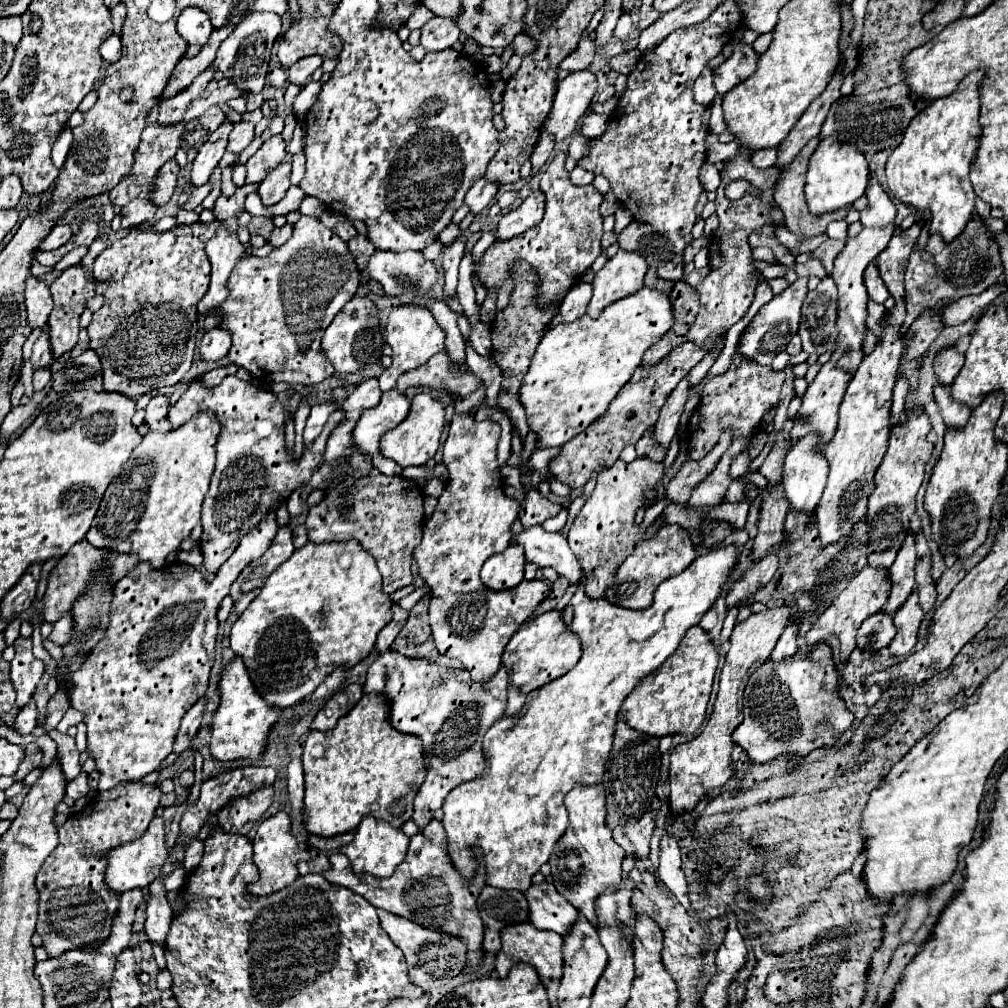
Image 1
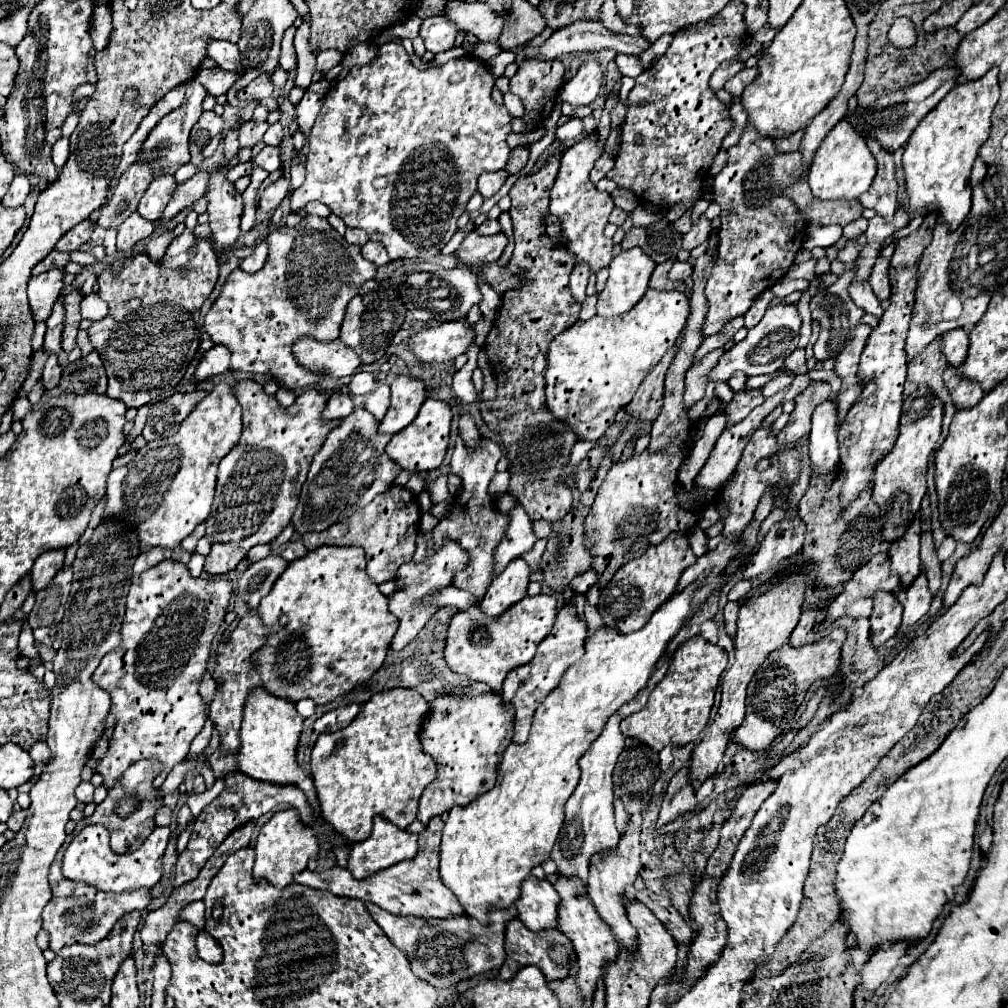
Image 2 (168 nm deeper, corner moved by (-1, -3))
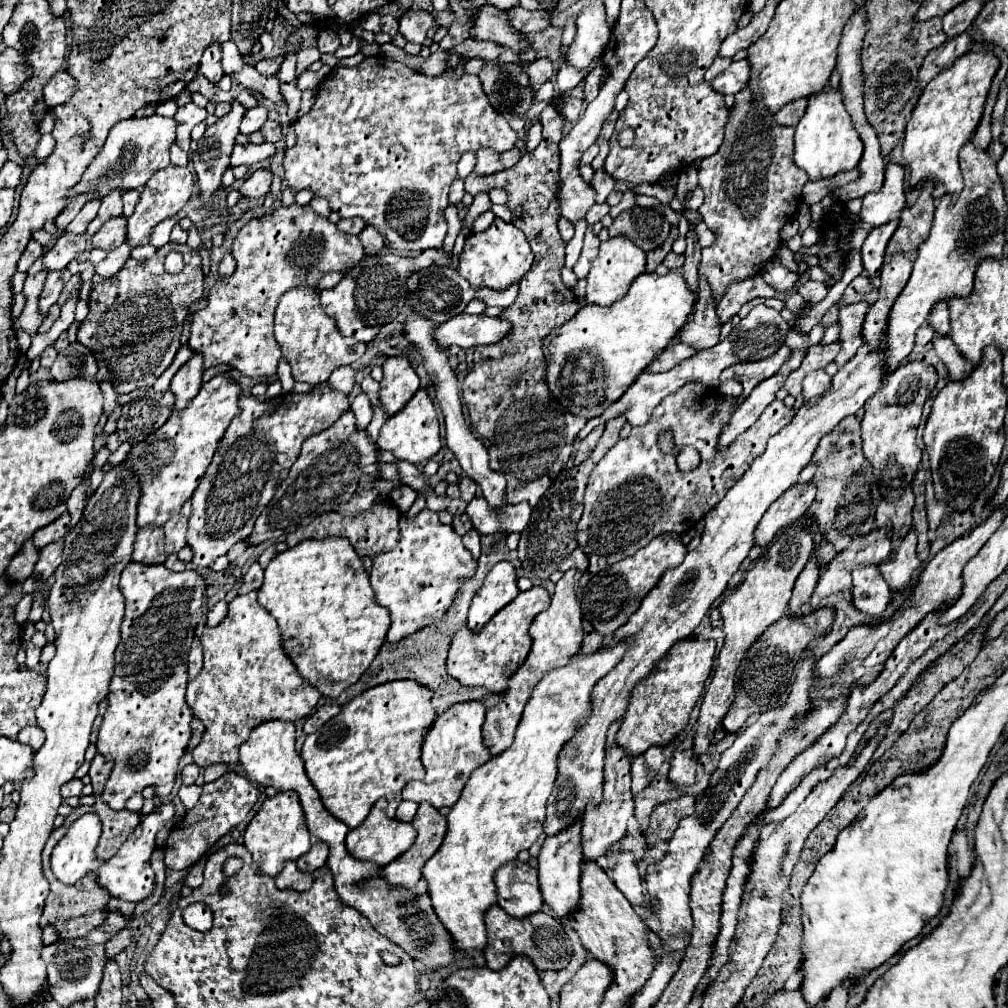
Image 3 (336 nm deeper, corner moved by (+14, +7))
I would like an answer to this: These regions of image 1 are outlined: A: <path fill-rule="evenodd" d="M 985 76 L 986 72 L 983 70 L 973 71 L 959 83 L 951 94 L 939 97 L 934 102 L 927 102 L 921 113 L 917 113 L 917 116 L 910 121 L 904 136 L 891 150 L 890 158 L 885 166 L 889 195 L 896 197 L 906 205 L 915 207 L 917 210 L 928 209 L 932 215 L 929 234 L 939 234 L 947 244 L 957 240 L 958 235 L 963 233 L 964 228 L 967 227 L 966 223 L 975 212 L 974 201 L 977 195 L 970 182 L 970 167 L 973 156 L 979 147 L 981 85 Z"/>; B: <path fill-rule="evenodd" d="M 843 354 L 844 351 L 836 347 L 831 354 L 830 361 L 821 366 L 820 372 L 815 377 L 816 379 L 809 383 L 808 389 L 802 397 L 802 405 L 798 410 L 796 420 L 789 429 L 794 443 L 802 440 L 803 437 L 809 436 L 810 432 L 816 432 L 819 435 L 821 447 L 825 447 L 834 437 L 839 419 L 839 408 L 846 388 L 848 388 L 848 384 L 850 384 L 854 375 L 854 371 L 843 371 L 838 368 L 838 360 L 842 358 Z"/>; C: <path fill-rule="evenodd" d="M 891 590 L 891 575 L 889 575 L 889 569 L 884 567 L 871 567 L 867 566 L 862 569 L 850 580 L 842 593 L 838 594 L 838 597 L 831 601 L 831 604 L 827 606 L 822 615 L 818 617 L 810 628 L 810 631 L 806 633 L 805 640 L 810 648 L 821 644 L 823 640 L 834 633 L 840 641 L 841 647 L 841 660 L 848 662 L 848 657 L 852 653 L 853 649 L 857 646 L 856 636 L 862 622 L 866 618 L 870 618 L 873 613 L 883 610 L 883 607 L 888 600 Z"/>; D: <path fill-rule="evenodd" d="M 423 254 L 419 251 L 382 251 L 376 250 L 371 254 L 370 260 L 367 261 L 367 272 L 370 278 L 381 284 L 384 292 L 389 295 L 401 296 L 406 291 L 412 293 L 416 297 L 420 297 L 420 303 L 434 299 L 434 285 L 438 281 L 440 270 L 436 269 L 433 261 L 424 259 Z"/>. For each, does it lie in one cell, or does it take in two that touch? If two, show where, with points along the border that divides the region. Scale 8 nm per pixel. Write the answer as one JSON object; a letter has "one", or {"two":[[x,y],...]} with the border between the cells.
{"A":"one","B":"one","C":"one","D":"one"}

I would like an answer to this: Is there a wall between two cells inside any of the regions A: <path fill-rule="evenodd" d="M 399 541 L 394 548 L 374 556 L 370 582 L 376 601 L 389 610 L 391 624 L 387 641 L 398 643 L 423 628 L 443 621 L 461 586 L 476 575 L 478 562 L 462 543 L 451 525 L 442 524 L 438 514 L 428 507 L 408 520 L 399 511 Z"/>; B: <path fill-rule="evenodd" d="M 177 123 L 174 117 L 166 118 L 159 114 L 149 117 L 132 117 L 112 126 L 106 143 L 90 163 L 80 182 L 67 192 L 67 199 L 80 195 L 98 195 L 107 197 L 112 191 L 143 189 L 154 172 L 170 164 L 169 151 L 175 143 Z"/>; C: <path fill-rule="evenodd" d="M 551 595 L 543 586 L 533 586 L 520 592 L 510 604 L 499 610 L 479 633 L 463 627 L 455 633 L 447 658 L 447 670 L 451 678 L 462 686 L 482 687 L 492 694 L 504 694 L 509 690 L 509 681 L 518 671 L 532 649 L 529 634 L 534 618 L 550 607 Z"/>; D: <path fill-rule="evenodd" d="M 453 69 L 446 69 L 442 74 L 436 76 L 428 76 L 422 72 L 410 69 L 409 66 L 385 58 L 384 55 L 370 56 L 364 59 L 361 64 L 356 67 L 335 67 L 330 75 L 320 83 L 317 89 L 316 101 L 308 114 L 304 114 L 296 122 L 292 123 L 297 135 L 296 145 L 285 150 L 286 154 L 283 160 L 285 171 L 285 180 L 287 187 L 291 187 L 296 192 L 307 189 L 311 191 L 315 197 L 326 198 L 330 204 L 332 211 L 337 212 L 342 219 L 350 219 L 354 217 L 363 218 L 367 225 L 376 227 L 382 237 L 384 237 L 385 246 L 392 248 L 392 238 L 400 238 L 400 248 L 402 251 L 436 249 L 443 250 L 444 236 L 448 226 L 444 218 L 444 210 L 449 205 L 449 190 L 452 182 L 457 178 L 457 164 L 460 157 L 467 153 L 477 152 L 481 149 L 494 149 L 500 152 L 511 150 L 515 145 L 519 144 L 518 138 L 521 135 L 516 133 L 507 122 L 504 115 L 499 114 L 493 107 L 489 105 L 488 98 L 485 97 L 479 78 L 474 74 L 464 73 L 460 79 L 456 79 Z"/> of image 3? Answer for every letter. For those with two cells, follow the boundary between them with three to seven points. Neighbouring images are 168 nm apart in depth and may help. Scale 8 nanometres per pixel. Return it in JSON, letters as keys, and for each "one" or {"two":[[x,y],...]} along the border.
{"A":"one","B":"one","C":"one","D":"one"}

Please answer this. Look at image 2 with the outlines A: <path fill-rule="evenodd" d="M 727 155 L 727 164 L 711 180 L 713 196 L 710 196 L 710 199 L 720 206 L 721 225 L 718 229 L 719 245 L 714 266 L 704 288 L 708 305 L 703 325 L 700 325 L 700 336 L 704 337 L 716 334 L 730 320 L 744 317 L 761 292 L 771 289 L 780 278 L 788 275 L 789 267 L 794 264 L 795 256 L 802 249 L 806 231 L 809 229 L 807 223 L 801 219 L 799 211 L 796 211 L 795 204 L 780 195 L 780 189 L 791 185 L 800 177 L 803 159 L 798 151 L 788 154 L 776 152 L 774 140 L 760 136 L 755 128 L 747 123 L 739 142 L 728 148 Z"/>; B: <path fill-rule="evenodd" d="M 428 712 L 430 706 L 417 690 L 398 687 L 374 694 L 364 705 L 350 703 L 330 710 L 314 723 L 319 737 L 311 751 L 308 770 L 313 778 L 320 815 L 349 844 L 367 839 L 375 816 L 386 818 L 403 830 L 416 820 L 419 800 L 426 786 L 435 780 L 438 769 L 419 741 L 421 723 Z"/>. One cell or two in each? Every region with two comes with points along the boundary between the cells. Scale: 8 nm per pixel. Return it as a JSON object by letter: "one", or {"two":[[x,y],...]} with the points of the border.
{"A":"one","B":{"two":[[362,705],[352,720],[342,728],[335,731],[323,731],[318,734]]}}

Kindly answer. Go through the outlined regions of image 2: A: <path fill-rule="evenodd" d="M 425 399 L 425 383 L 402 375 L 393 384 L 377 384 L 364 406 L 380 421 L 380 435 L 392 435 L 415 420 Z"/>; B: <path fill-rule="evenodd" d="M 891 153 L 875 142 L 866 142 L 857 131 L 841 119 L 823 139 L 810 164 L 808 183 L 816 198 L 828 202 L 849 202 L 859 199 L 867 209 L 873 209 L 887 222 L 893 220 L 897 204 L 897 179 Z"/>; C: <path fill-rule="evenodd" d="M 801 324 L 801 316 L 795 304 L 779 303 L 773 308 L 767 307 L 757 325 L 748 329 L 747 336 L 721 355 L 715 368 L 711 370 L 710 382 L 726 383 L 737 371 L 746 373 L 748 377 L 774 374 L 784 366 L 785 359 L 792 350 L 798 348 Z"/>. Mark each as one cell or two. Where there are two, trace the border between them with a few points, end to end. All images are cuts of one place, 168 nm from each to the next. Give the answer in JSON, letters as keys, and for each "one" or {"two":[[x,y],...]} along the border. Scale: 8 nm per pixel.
{"A":{"two":[[390,385],[389,404],[380,421]]},"B":{"two":[[868,142],[868,149],[876,163],[876,172],[870,185],[859,198]]},"C":"one"}

